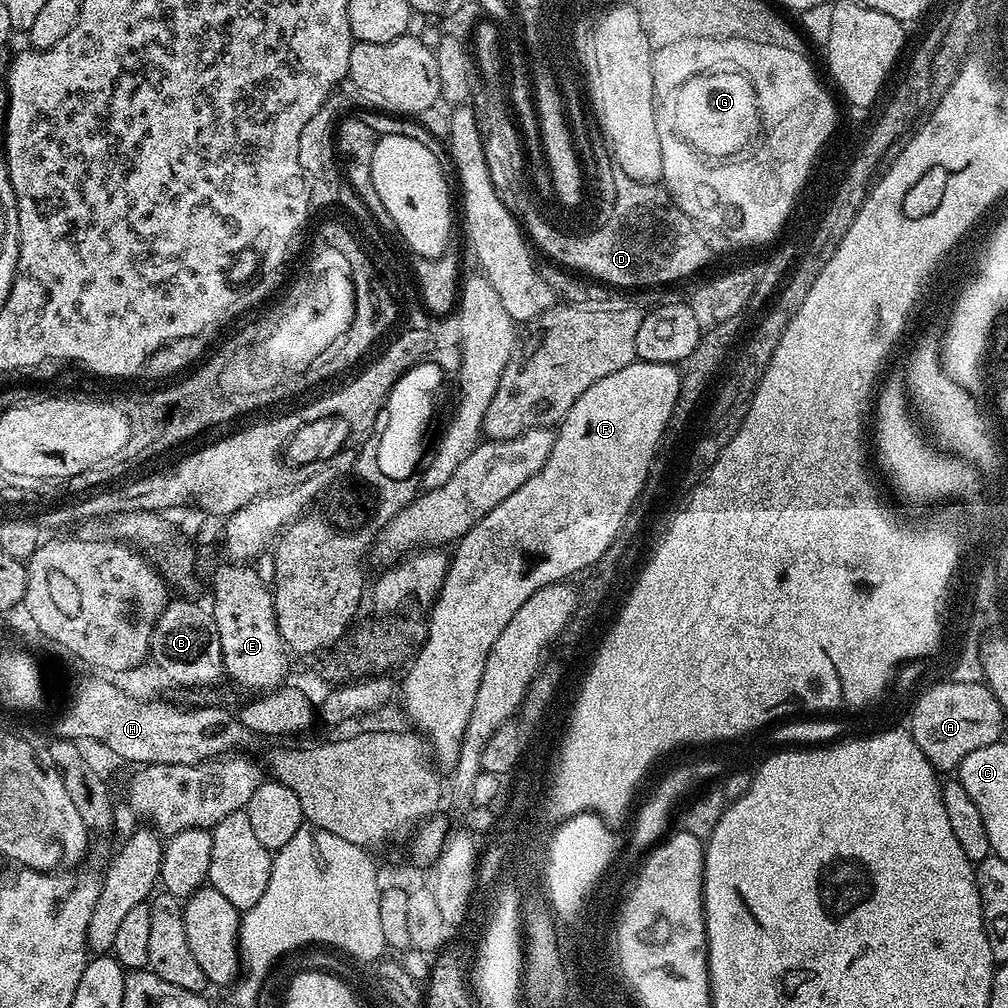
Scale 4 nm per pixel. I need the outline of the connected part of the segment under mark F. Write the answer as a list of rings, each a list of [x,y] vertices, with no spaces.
[[[636,360],[622,366],[622,370],[614,370],[614,374],[606,374],[606,378],[598,378],[598,382],[594,382],[594,386],[590,386],[590,390],[582,393],[582,398],[578,398],[578,402],[574,402],[574,406],[570,406],[570,410],[560,421],[552,453],[550,458],[546,458],[546,466],[542,466],[542,470],[538,470],[538,474],[534,474],[534,478],[530,478],[522,486],[518,486],[518,490],[514,490],[514,494],[510,494],[510,498],[502,498],[502,502],[498,502],[498,506],[494,506],[494,510],[490,510],[490,514],[486,514],[466,535],[455,541],[456,553],[454,551],[451,553],[444,585],[440,587],[440,593],[430,605],[432,617],[428,620],[428,637],[425,638],[420,653],[413,658],[412,665],[409,666],[408,673],[404,676],[404,681],[398,684],[398,700],[404,703],[404,712],[408,715],[409,722],[413,724],[409,725],[417,733],[426,737],[431,751],[432,748],[436,751],[437,761],[435,760],[435,763],[441,769],[451,770],[456,767],[460,747],[466,734],[466,726],[470,722],[470,714],[474,710],[474,698],[478,698],[482,670],[486,670],[486,658],[490,654],[490,646],[494,646],[498,634],[502,634],[502,630],[506,630],[506,622],[510,622],[510,618],[514,618],[514,614],[518,614],[518,606],[522,606],[522,602],[526,602],[526,598],[530,598],[530,594],[542,590],[542,586],[559,584],[572,578],[568,576],[578,575],[577,577],[579,577],[586,573],[592,564],[598,562],[598,558],[606,552],[607,547],[614,542],[619,531],[622,530],[623,519],[634,506],[639,491],[642,490],[647,480],[651,460],[655,457],[656,448],[667,428],[671,411],[674,410],[681,385],[681,373],[681,369],[675,364]]]

